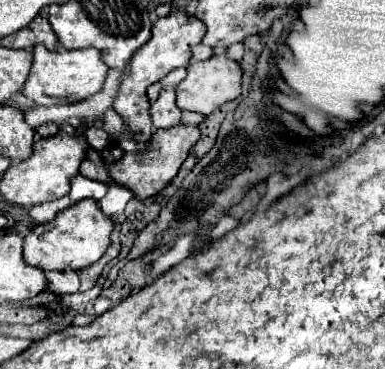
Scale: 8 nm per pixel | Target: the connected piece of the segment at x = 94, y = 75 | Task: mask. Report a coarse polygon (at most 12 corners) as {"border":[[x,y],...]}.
{"border":[[34,47],[24,95],[36,105],[96,95],[108,67],[94,49]]}

